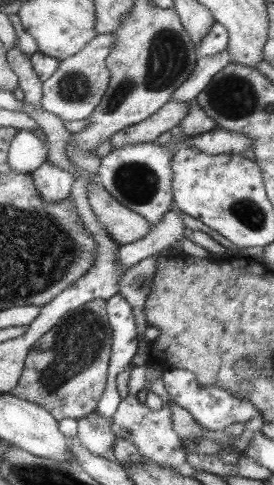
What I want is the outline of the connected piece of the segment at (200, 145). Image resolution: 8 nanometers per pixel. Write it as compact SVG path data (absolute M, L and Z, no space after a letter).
M215 125L211 130L195 136L185 137L186 143L206 155L237 154L252 148L250 140L243 134L230 130L223 130Z

